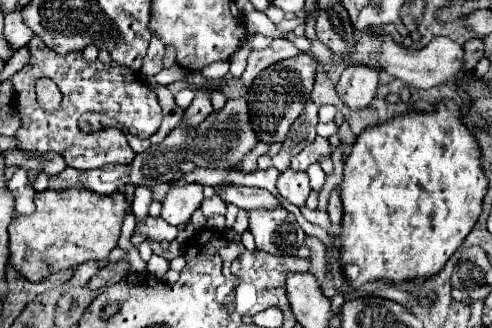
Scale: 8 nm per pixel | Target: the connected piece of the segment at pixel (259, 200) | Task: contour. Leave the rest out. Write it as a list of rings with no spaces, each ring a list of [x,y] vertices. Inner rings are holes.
[[[225,186],[221,190],[221,198],[225,202],[231,202],[239,208],[257,210],[257,208],[283,208],[283,204],[277,200],[275,194],[263,188],[247,188],[247,186]]]

